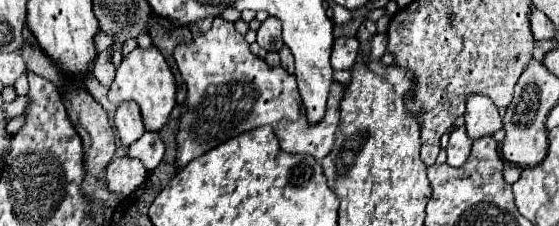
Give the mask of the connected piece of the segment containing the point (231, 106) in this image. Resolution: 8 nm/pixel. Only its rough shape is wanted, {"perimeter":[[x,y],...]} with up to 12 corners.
{"perimeter":[[233,23],[175,47],[177,169],[261,125],[285,153],[333,149],[343,85],[309,127],[295,75]]}

